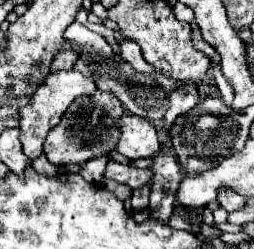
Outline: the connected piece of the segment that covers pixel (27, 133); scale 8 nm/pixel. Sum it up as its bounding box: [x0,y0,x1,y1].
[20,71,96,159]

